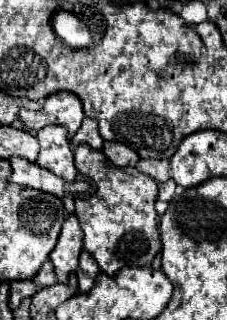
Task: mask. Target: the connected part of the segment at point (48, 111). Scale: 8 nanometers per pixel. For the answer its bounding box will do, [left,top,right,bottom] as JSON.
[19,92,85,141]

